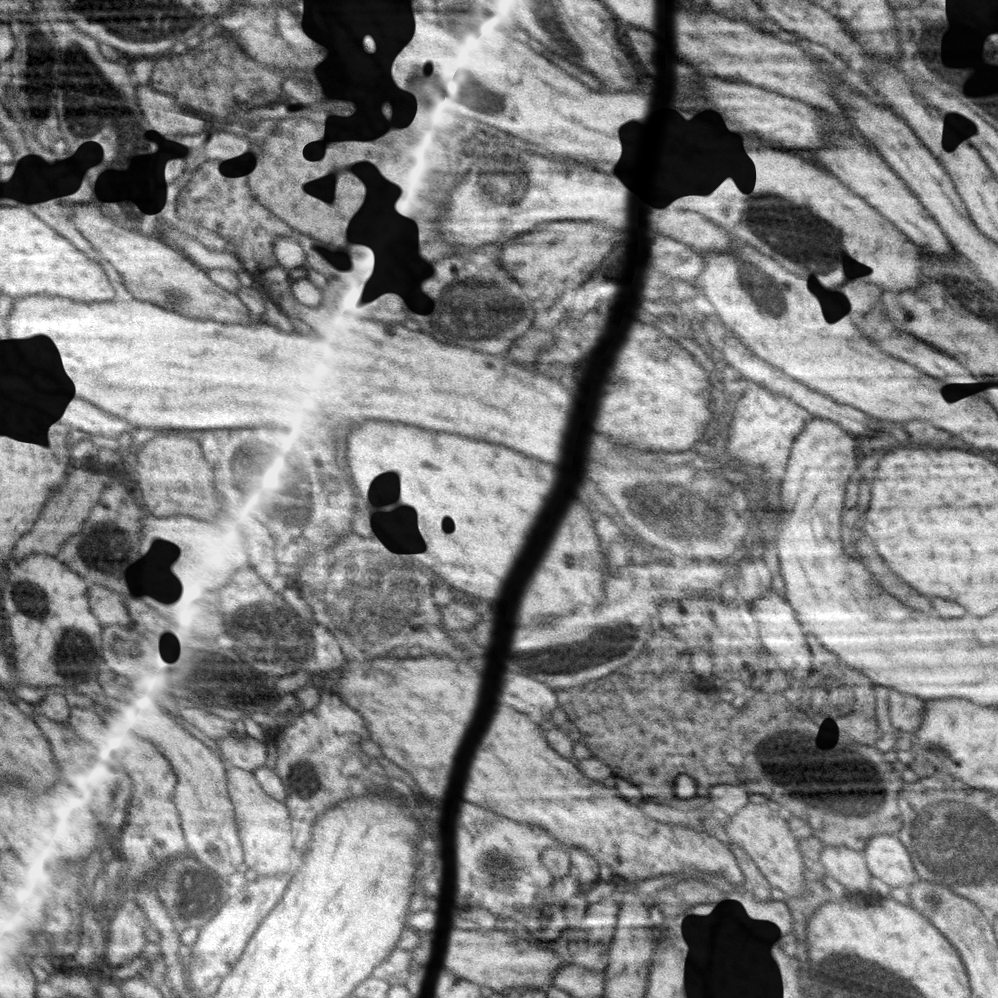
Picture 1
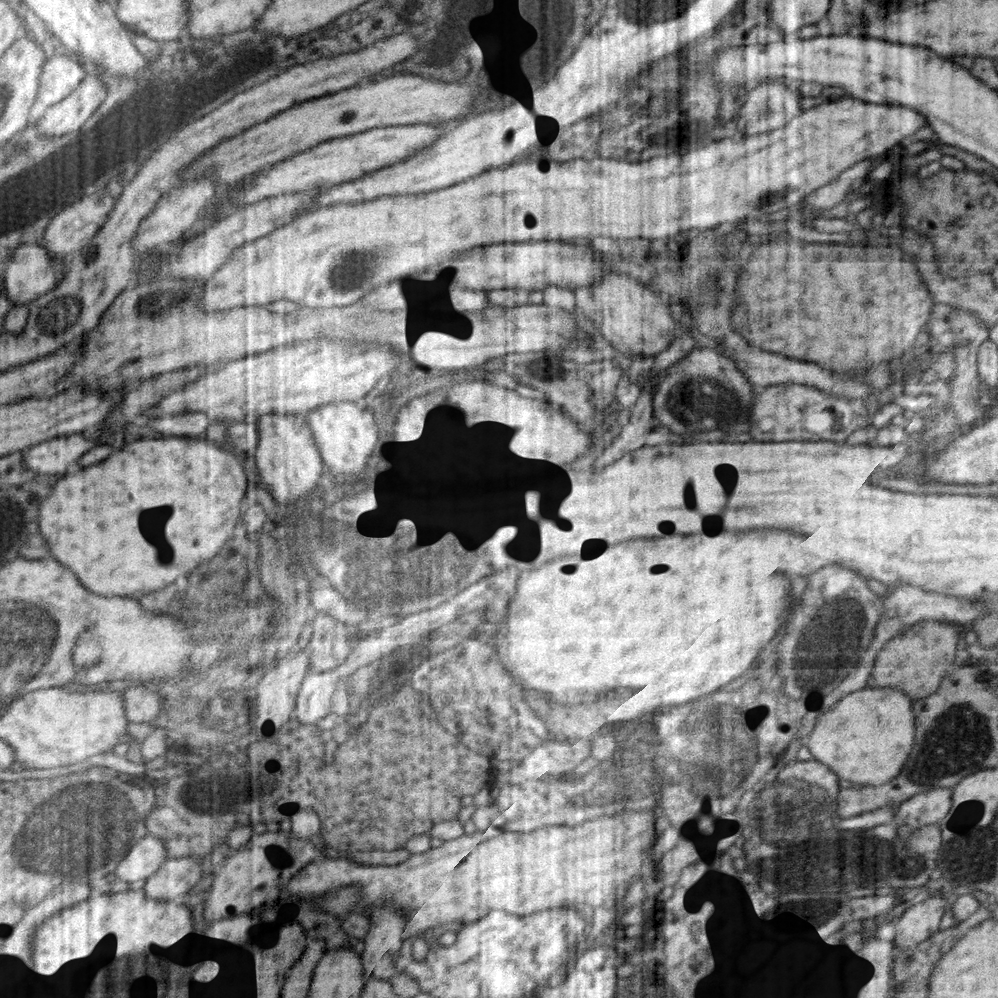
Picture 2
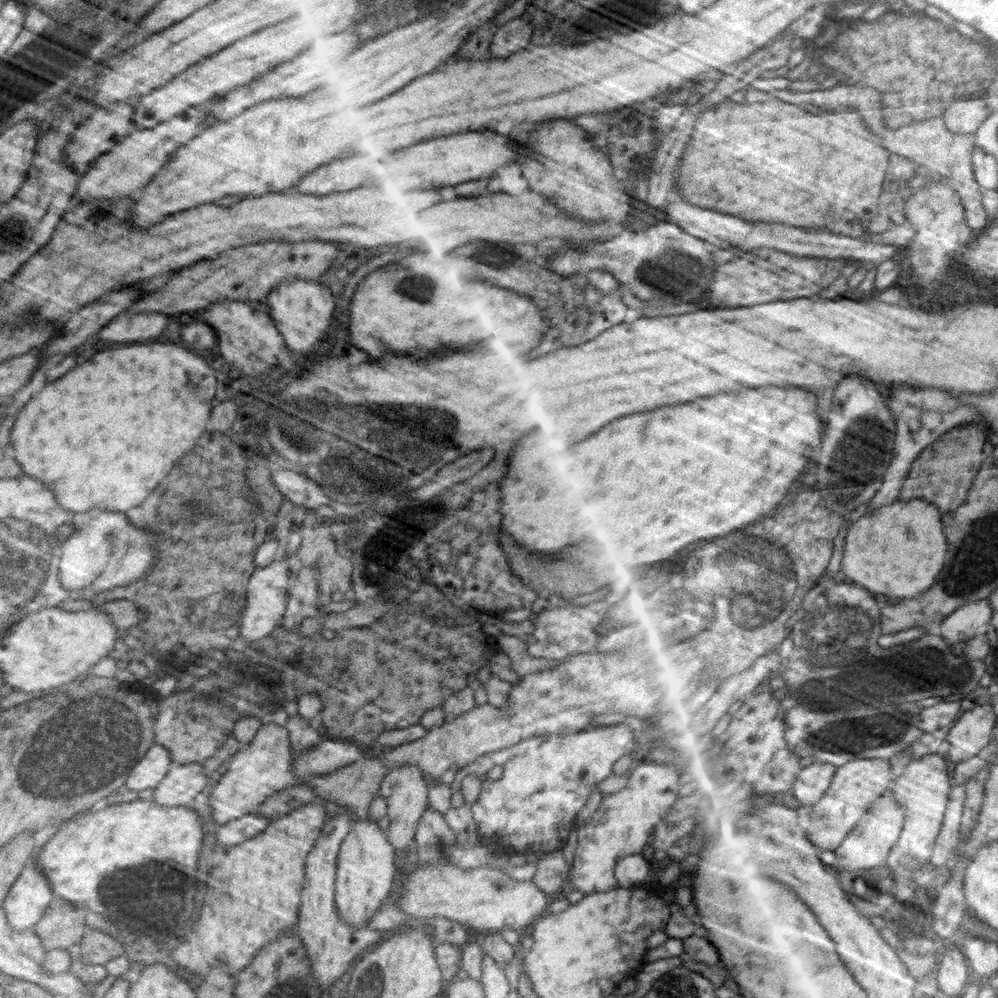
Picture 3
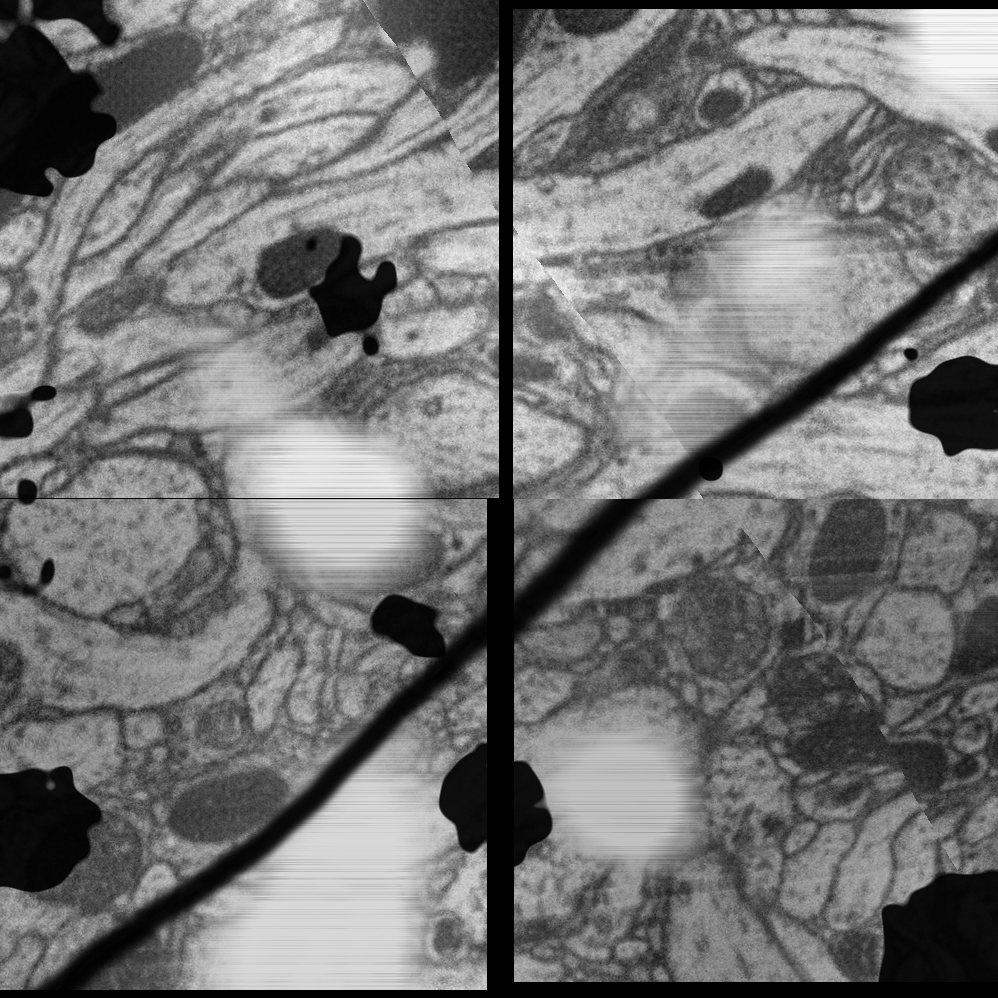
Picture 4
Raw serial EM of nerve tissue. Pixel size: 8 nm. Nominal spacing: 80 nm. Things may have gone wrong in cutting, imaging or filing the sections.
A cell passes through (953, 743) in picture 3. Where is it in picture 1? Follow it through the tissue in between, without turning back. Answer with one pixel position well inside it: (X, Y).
(86, 724)

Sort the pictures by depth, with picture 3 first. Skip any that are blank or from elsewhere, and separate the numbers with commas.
3, 2, 4, 1

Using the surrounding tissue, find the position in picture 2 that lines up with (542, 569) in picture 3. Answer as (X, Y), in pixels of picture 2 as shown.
(549, 708)

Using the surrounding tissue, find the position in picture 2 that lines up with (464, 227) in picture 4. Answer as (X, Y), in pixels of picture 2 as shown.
(528, 246)

